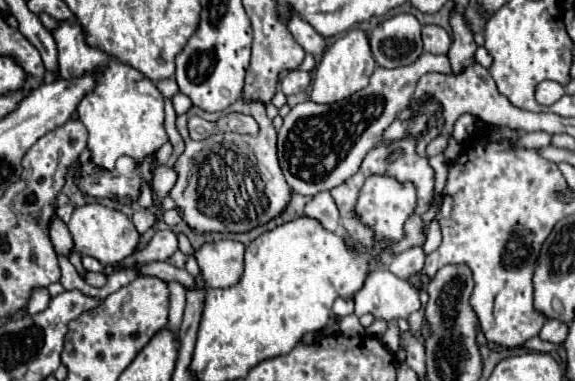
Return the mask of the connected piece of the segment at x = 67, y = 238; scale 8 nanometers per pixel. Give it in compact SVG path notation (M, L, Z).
M54 216L50 220L50 224L48 224L48 236L50 236L50 242L52 242L54 250L58 254L62 254L62 256L68 256L68 252L72 250L72 236L70 236L66 224L58 216Z

